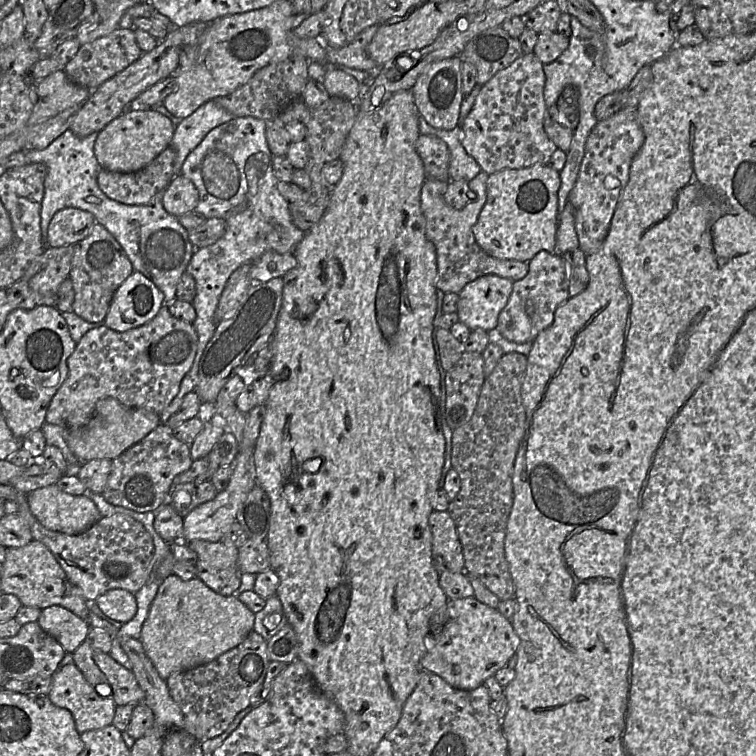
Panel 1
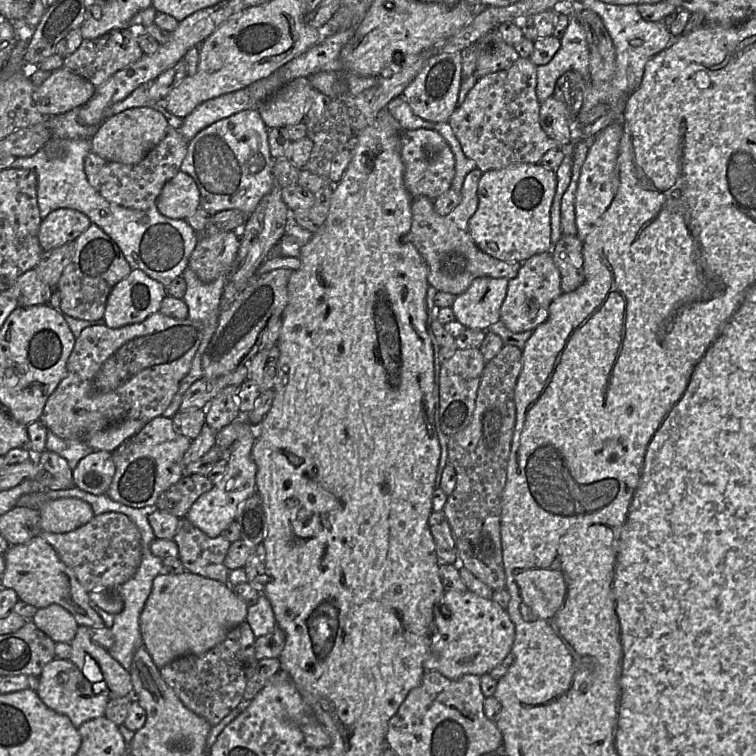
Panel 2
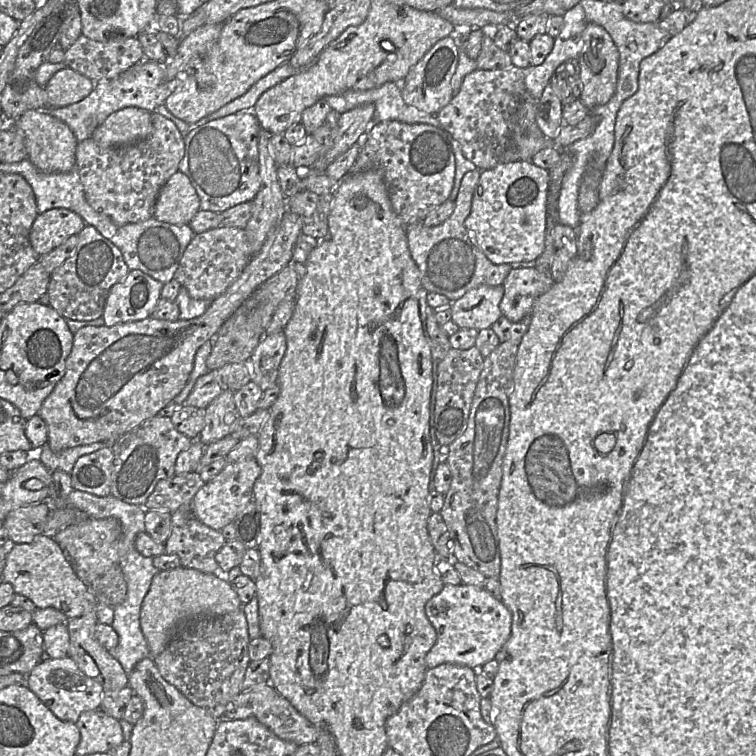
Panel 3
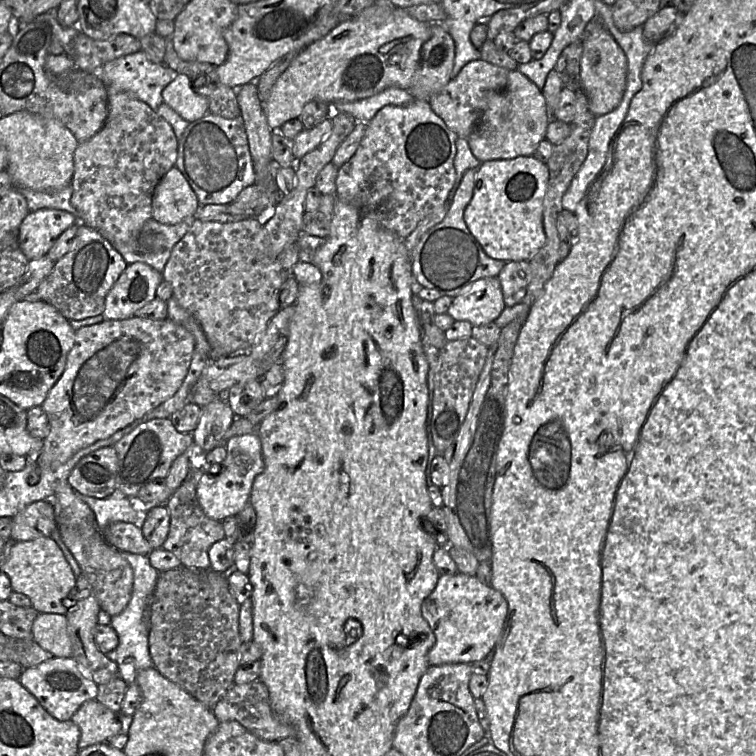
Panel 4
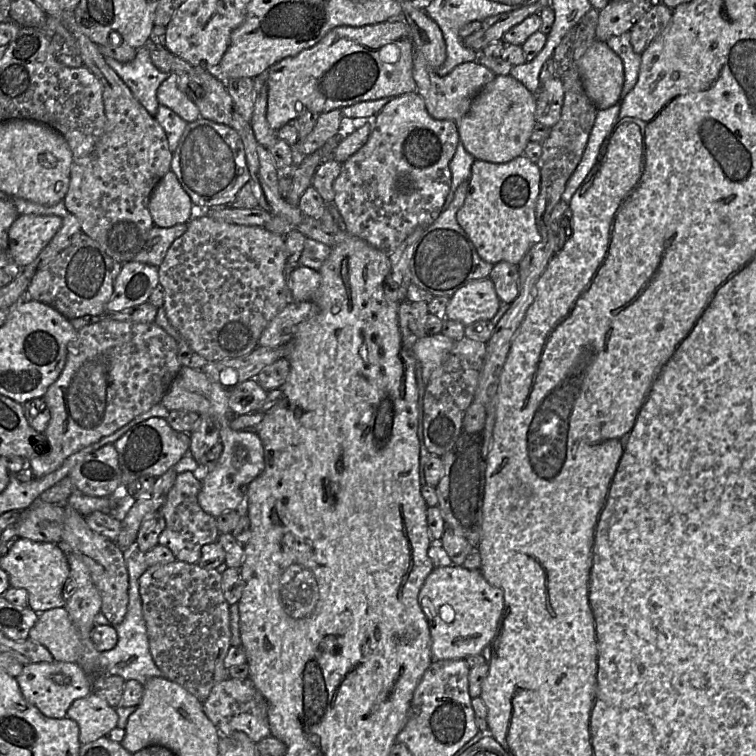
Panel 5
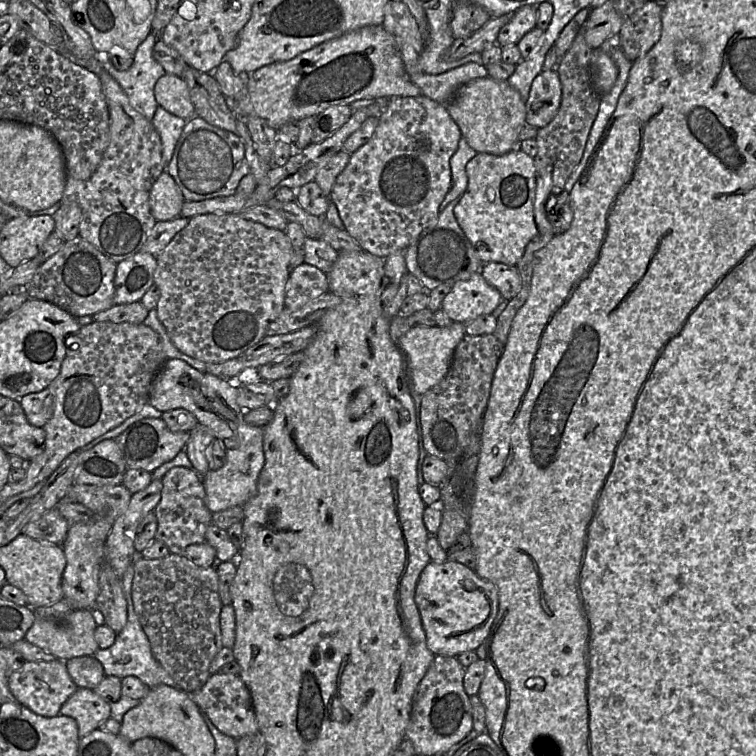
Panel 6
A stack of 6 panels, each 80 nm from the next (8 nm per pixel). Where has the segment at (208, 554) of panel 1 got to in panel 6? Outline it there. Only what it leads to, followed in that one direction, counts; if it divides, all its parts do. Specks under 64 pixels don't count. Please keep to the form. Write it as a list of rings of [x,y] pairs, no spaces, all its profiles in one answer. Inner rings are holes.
[[[177,466],[168,470],[161,481],[161,499],[153,511],[158,522],[155,539],[163,542],[170,553],[183,555],[189,545],[205,542],[207,527],[212,523],[213,513],[205,503],[203,477],[193,468]]]

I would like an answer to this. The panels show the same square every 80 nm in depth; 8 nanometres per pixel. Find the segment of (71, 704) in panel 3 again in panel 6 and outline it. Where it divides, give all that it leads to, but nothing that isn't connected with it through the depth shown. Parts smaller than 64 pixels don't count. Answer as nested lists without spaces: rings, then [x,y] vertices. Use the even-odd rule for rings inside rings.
[[[59,659],[52,662],[26,661],[20,669],[10,671],[8,687],[22,705],[44,717],[60,715],[62,705],[78,689],[67,671],[65,662]]]

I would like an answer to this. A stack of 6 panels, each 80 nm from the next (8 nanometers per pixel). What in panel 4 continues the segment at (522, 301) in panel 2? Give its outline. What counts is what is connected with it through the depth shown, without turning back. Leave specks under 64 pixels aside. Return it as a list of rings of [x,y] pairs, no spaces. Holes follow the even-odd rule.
[[[507,262],[497,276],[505,307],[522,303],[531,277],[529,262]]]

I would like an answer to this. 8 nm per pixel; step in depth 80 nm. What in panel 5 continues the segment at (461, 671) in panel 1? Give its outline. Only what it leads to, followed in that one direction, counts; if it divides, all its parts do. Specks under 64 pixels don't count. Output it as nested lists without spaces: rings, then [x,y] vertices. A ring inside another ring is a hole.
[[[460,565],[434,567],[432,571],[429,573],[429,575],[427,576],[427,578],[425,579],[418,593],[418,603],[428,623],[430,637],[431,637],[430,649],[431,649],[433,660],[465,659],[465,657],[469,655],[481,654],[486,647],[490,647],[491,642],[496,635],[498,622],[504,609],[503,591],[500,588],[495,587],[490,583],[488,583],[480,571],[469,570],[464,566],[460,566]]]

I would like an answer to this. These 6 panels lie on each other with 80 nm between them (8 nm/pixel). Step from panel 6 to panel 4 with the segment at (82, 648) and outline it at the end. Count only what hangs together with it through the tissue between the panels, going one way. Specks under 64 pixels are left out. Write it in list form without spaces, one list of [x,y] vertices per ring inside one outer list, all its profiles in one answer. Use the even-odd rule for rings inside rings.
[[[39,613],[32,626],[31,638],[53,657],[72,656],[66,615]]]

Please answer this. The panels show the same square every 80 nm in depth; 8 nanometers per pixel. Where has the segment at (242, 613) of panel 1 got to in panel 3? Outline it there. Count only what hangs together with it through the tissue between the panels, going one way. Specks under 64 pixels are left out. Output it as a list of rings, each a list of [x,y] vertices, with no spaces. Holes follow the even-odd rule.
[[[184,566],[158,572],[142,602],[140,613],[140,626],[150,650],[150,657],[154,658],[164,651],[172,637],[174,627],[180,621],[196,616],[221,616],[240,610],[242,607],[237,593],[223,574],[205,573]]]

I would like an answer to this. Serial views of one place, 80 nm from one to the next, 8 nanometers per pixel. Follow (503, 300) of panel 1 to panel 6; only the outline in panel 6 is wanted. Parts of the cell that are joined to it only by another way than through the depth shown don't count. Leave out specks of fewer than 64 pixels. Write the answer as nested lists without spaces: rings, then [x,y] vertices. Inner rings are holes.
[[[474,273],[450,288],[441,310],[452,321],[465,324],[478,316],[492,314],[501,300],[500,293],[480,273]]]

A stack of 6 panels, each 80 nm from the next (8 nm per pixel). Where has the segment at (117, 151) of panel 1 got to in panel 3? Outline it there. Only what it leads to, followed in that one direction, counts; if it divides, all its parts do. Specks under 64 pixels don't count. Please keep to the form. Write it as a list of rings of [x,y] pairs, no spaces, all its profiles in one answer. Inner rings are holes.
[[[125,107],[111,113],[93,132],[92,139],[101,147],[134,144],[152,131],[151,112],[138,107]]]

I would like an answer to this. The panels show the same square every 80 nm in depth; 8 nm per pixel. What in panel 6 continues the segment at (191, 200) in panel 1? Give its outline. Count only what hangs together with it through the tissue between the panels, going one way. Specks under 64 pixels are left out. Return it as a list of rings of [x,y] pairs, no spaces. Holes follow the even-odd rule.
[[[164,171],[153,183],[149,203],[156,221],[169,221],[181,216],[184,198],[167,171]]]

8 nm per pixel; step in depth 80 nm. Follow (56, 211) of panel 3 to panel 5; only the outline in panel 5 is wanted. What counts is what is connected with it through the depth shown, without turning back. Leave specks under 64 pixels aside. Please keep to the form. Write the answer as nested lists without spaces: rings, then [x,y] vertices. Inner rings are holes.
[[[19,215],[8,231],[8,250],[18,266],[32,263],[59,230],[62,217],[56,215]]]

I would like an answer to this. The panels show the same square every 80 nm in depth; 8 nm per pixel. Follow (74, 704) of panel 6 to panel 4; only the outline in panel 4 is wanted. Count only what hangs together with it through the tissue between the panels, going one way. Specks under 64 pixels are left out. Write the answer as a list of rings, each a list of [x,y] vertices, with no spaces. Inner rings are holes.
[[[97,699],[84,702],[71,721],[80,729],[79,750],[108,743],[112,737],[121,733],[119,714],[109,710]]]

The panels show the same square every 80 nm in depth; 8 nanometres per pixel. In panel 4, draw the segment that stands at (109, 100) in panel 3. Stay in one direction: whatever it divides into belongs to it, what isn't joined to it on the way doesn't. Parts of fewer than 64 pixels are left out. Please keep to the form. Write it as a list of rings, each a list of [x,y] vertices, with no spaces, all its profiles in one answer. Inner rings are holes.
[[[140,50],[108,62],[100,72],[100,80],[105,85],[108,94],[120,92],[131,94],[156,111],[163,103],[163,90],[177,75],[179,74],[166,65],[152,62],[147,54]]]

